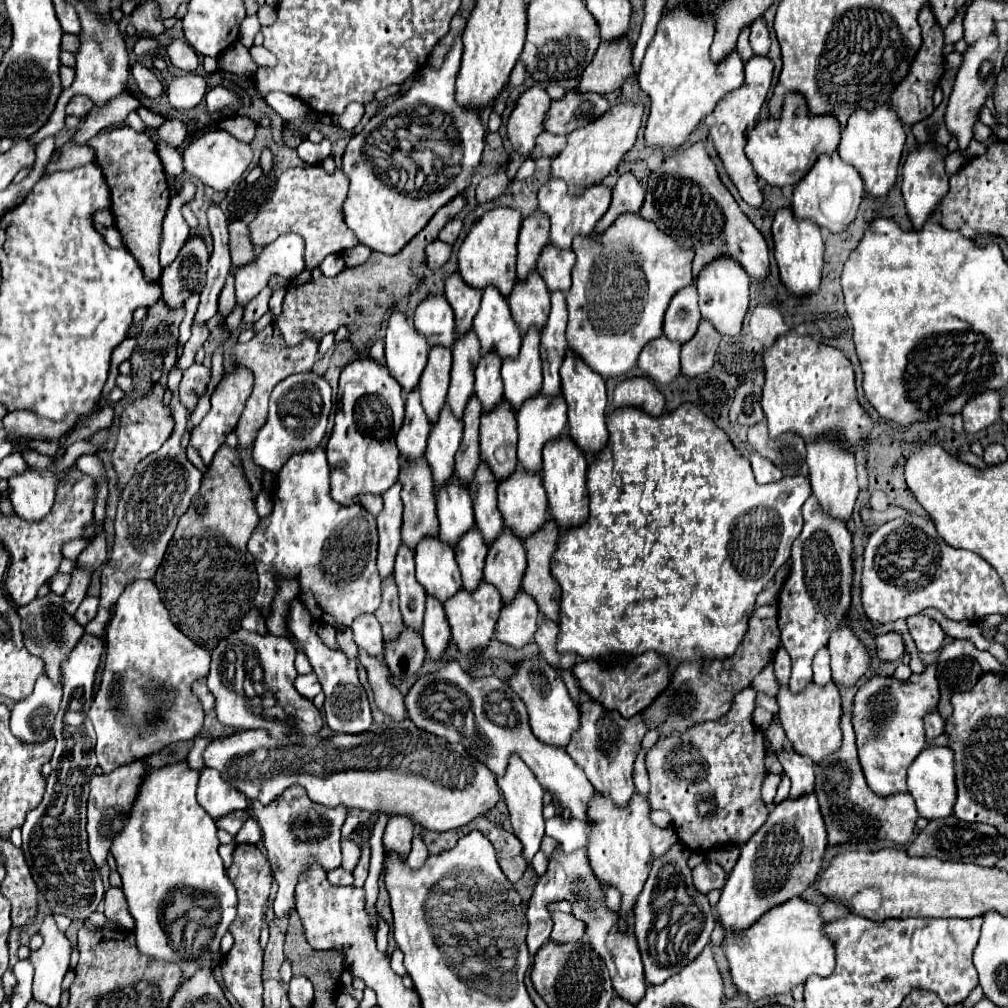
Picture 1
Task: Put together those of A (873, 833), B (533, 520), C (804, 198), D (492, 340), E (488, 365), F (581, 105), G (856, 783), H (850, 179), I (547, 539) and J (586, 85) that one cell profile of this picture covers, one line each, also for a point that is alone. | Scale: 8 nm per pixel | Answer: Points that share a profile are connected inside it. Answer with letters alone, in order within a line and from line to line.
A G
B
C H
D
E
F
I
J

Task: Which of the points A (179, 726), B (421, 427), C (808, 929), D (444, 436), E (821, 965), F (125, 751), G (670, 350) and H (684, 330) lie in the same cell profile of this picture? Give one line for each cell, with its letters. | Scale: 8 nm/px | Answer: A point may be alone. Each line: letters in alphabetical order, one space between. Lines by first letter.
A F
B
C E
D
G
H

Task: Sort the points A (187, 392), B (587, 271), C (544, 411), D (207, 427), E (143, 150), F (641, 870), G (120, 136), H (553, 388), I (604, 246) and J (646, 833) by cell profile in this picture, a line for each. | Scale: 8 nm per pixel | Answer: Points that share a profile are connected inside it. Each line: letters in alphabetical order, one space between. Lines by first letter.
A
B I
C
D
E G
F J
H

